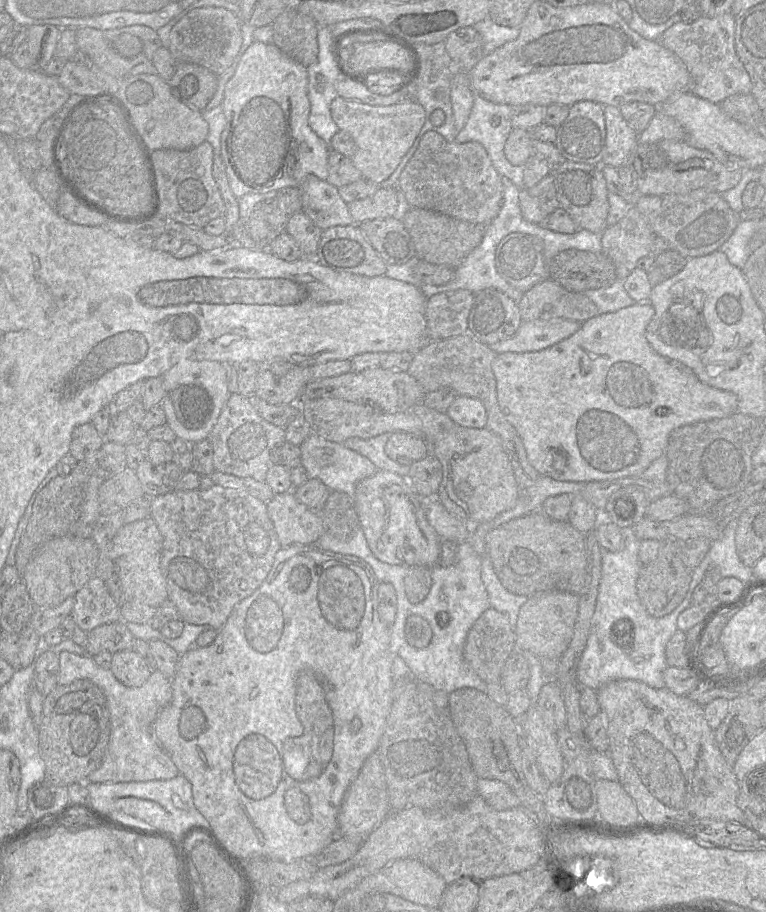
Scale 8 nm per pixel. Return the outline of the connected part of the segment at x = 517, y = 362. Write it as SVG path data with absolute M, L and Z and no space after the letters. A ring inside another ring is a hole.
M636 302L631 306L622 308L616 312L610 312L606 314L598 314L597 316L594 316L587 321L581 323L579 329L569 336L568 338L548 347L540 351L535 352L524 352L524 353L516 353L516 352L506 352L506 353L500 353L495 356L493 362L492 362L492 371L494 373L495 379L496 379L496 389L497 389L497 400L499 403L499 407L504 414L505 418L510 422L510 424L516 429L517 433L519 434L526 453L529 462L531 465L537 470L537 472L541 476L546 476L553 478L558 481L565 481L565 482L594 482L594 481L607 481L607 480L613 480L617 478L622 477L628 477L628 476L639 476L645 469L648 468L648 466L658 457L664 455L665 449L668 443L669 435L673 430L675 430L678 427L693 424L696 422L701 421L708 421L713 419L719 419L719 418L725 418L730 416L731 414L734 414L737 412L738 407L738 399L737 396L729 391L724 391L720 389L713 388L702 381L699 380L699 378L696 376L696 374L686 365L683 363L673 360L667 357L664 357L660 354L658 354L649 344L649 342L646 339L645 333L647 325L649 324L650 320L654 316L655 310L654 307L649 302Z

